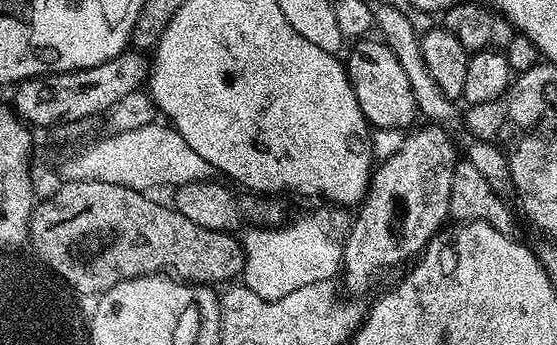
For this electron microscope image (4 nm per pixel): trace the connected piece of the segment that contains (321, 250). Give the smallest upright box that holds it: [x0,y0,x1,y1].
[240,210,343,299]

